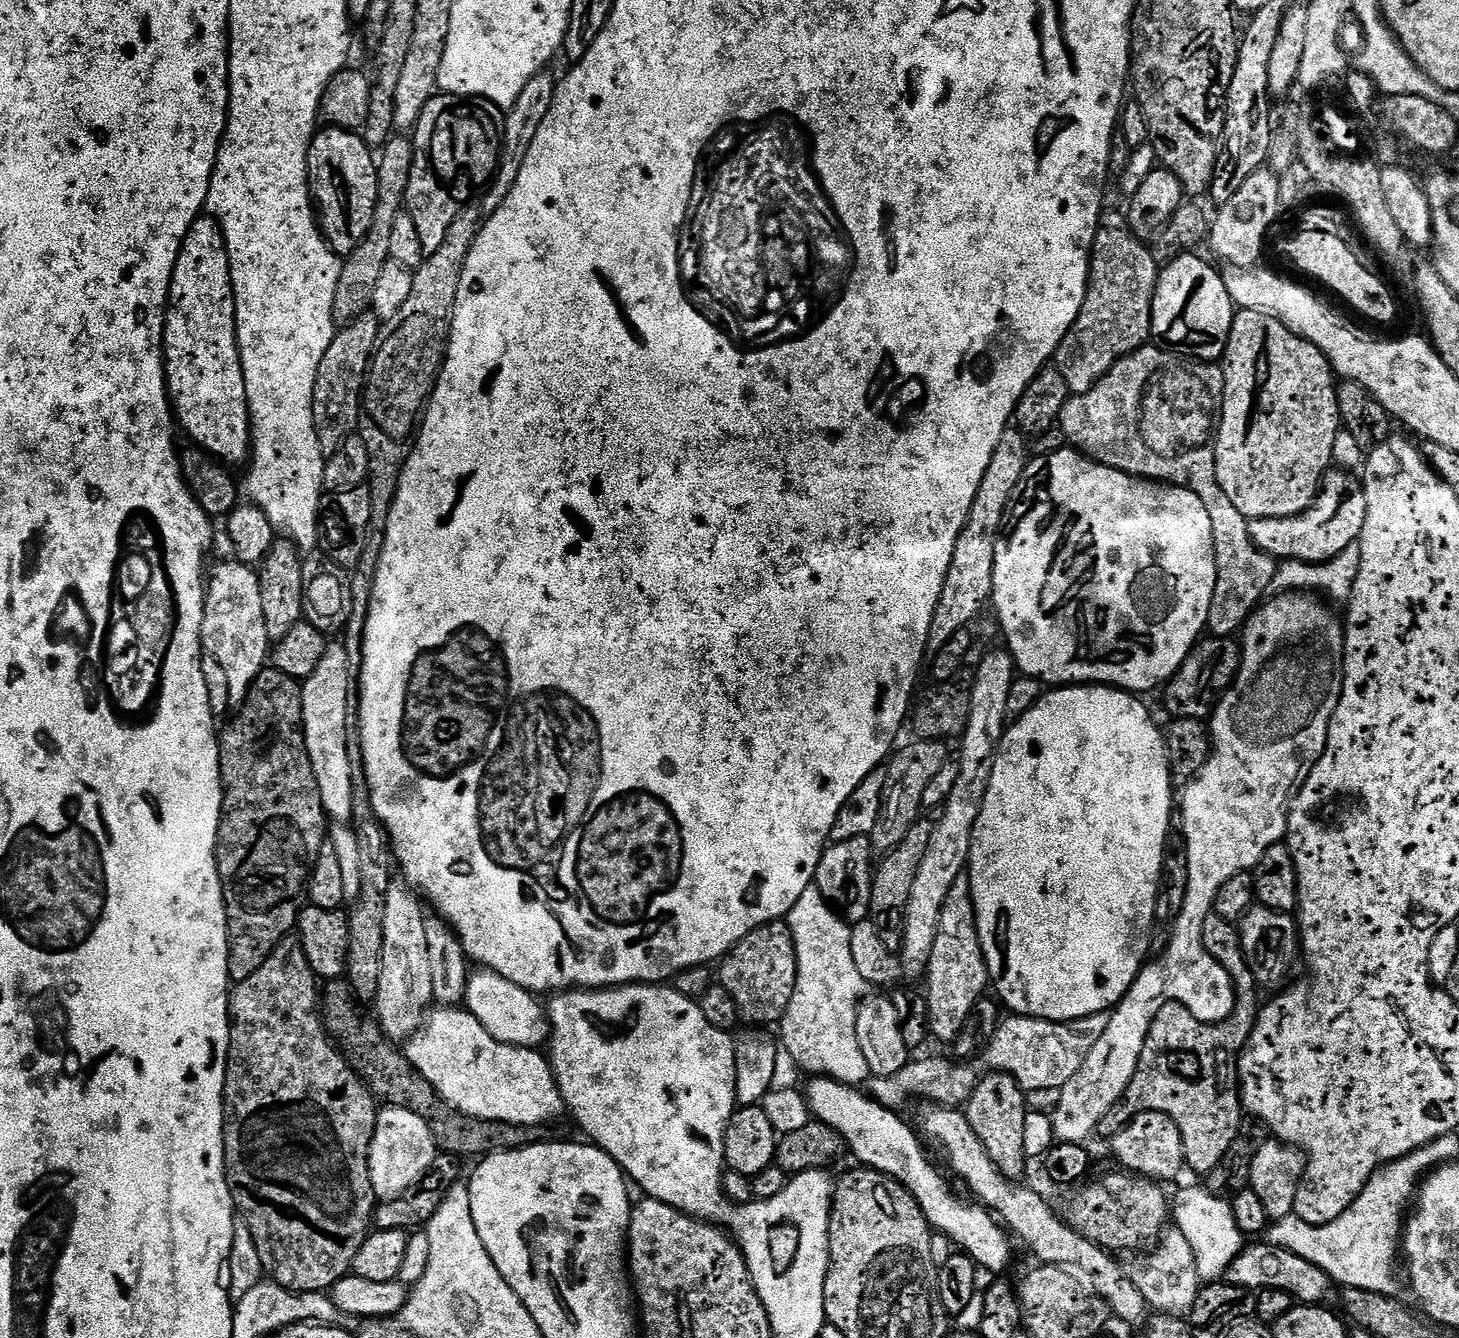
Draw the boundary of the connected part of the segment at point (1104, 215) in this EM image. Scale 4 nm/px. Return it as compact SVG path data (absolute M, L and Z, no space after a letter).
M1110 208L1101 213L1099 230L1095 234L1092 257L1089 260L1087 296L1083 300L1078 318L1062 338L1054 357L1054 367L1062 374L1062 378L1066 378L1071 395L1081 396L1089 392L1123 356L1137 352L1153 339L1152 306L1160 262L1156 260L1157 255L1147 248L1149 247L1133 234L1127 215L1123 211L1118 212Z

